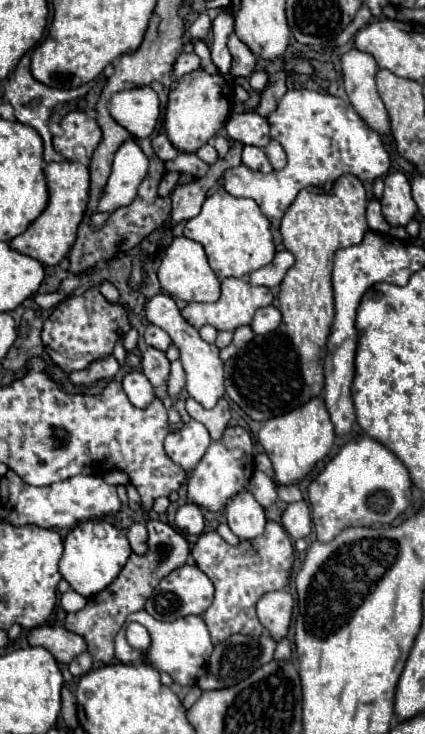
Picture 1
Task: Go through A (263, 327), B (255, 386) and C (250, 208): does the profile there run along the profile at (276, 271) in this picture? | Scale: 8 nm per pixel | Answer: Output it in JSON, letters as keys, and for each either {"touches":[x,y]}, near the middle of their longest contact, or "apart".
{"A":"apart","B":{"touches":[289,268]},"C":{"touches":[263,266]}}

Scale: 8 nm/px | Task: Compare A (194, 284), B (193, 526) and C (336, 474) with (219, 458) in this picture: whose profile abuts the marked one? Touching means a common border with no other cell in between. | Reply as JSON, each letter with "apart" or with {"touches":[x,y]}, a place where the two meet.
{"A":"apart","B":{"touches":[195,505]},"C":"apart"}

